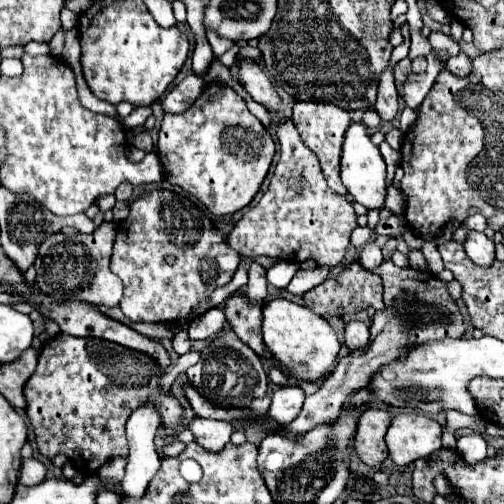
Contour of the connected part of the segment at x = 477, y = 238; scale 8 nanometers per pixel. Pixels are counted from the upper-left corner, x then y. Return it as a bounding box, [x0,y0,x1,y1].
[464,231,494,267]

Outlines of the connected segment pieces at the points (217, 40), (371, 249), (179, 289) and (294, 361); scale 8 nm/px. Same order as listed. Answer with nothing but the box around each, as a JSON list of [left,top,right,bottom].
[[206,29,234,55],[360,243,382,269],[110,191,240,323],[262,299,340,385]]

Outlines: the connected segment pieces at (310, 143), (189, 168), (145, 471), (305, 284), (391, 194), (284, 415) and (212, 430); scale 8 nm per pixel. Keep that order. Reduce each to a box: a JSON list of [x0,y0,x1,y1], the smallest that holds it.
[[292,101,350,195],[158,83,274,215],[122,403,160,497],[286,267,330,295],[384,184,404,215],[270,387,304,425],[188,417,234,453]]

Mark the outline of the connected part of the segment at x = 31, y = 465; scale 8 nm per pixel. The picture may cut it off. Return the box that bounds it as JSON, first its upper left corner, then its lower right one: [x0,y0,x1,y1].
[18,459,46,487]

